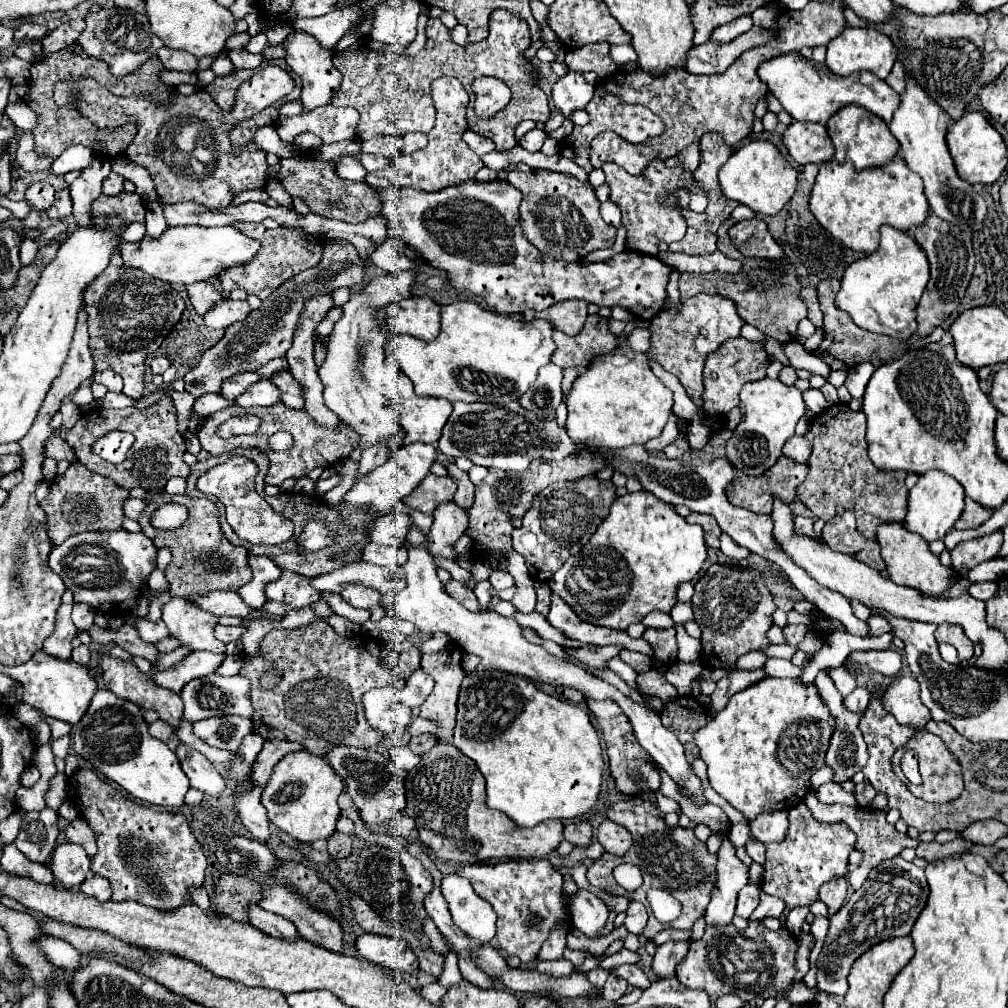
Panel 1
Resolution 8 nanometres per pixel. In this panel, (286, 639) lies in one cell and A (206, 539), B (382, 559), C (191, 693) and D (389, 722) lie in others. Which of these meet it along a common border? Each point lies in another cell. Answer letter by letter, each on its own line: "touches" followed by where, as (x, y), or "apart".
A: apart
B: apart
C: touches (249, 693)
D: touches (363, 707)

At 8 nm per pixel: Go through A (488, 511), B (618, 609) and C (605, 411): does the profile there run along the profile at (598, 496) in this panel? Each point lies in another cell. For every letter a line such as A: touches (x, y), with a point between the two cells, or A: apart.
A: touches (551, 485)
B: touches (565, 561)
C: apart

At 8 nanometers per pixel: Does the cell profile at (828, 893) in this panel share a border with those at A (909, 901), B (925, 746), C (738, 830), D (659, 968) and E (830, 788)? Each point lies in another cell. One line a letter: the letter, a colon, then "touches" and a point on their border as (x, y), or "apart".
A: touches (839, 908)
B: apart
C: apart
D: apart
E: apart

